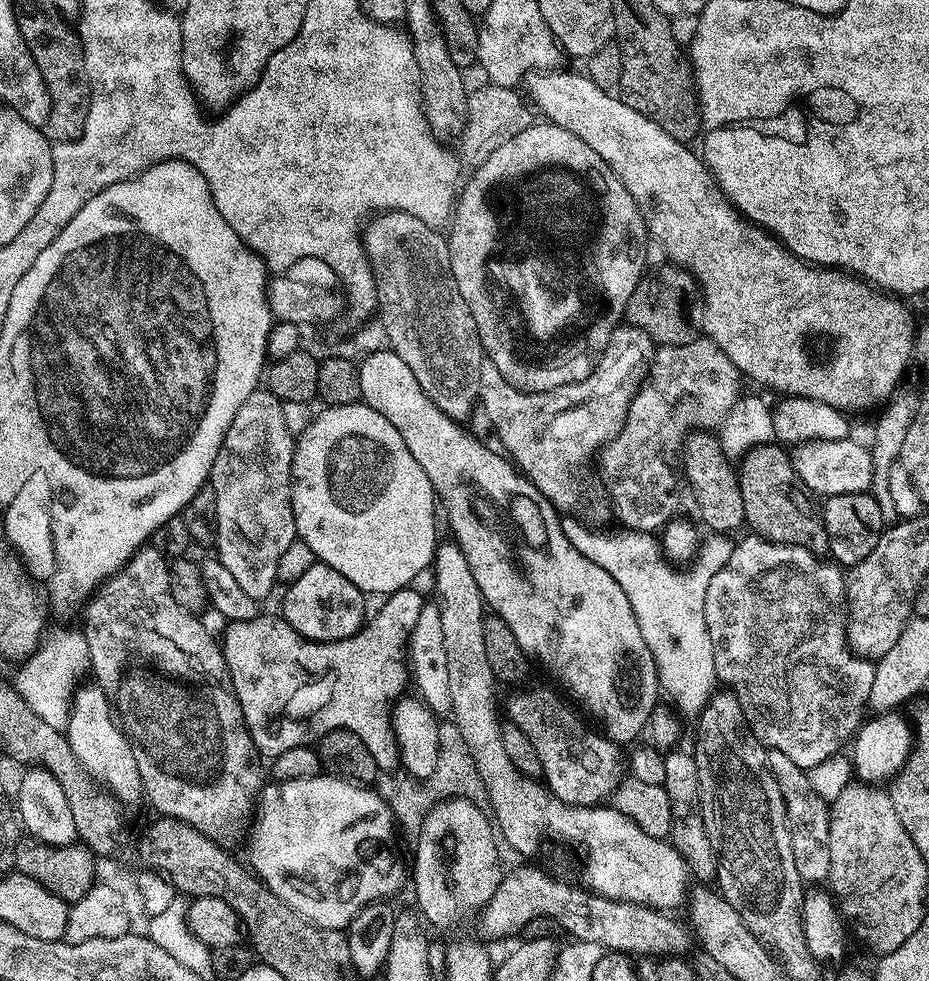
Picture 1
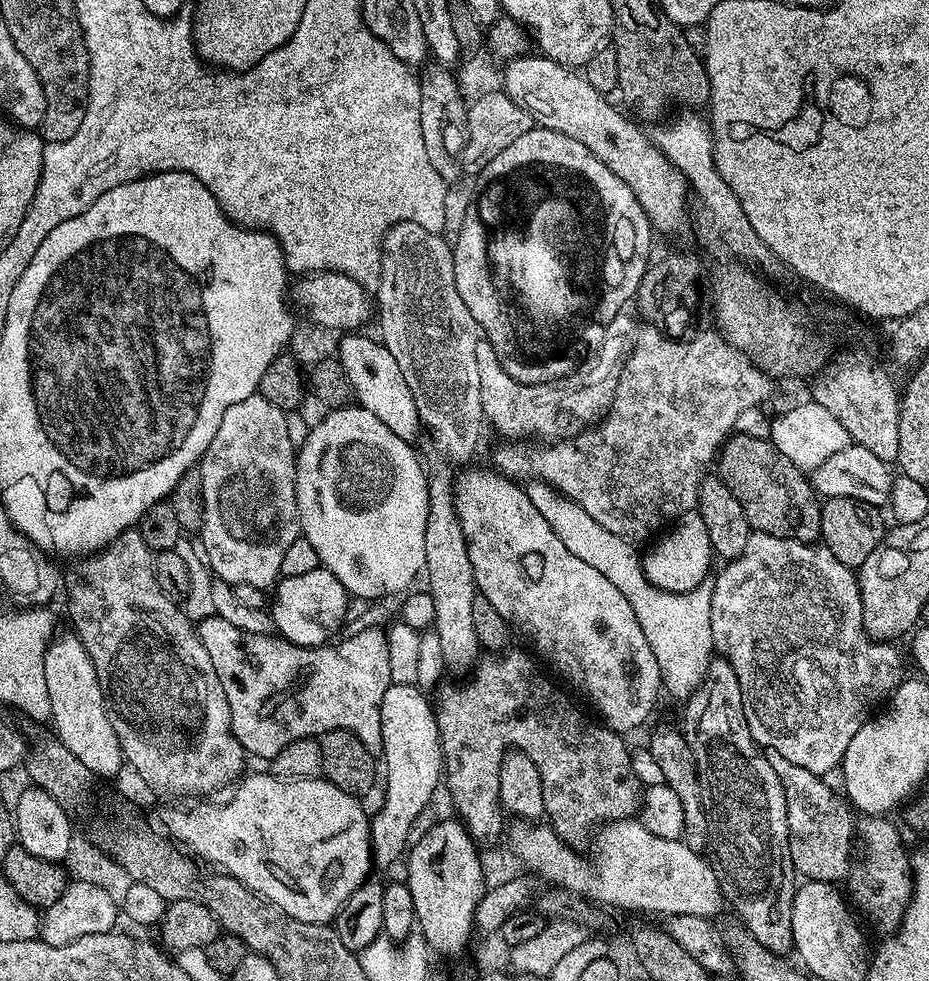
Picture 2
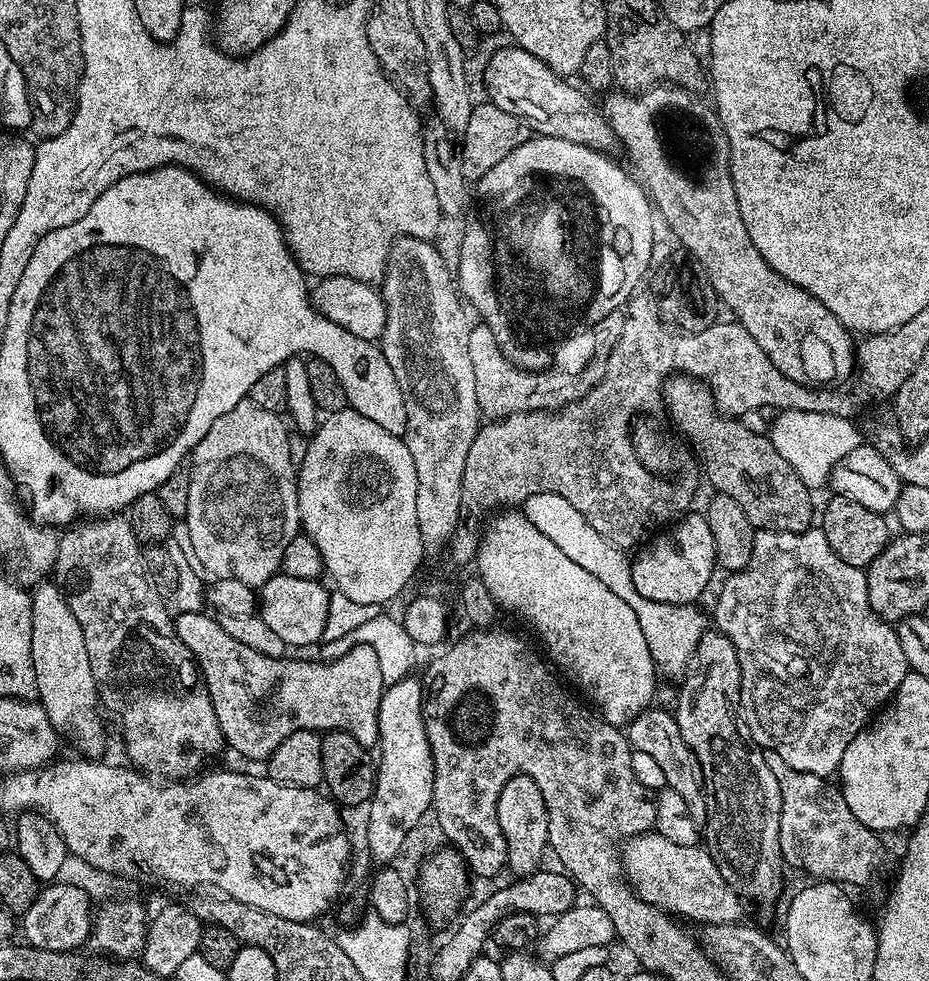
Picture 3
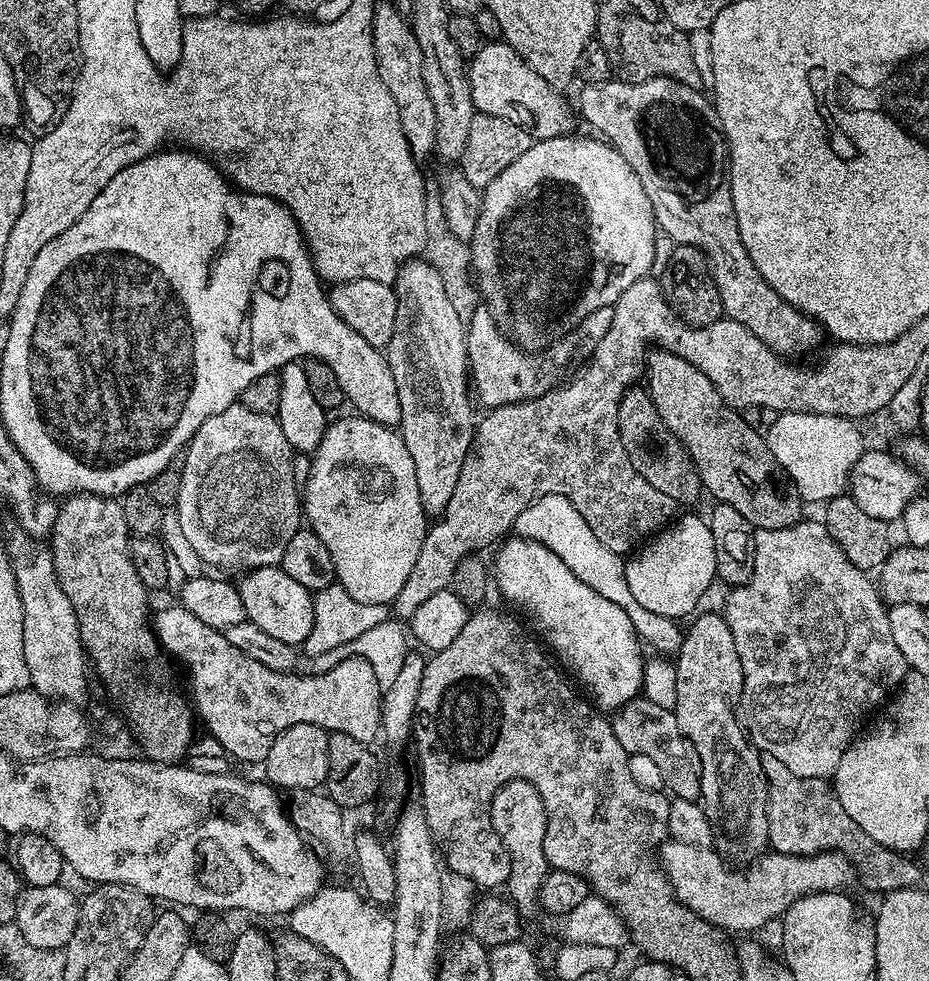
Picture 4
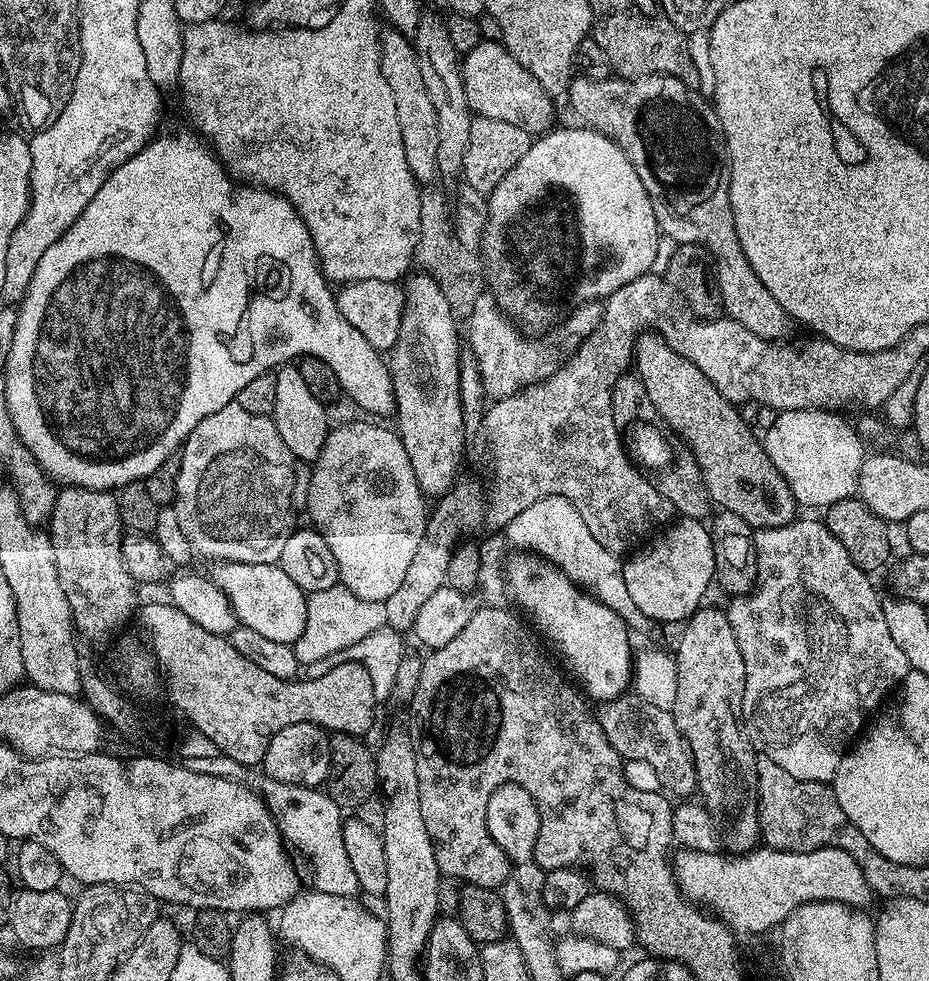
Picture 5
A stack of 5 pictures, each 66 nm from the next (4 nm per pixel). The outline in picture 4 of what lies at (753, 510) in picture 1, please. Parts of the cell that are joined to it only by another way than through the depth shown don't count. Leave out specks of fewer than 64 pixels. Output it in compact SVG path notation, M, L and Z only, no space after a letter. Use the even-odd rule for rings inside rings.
M653 347L646 356L646 380L647 376L647 399L654 406L654 410L658 410L670 434L683 442L684 449L688 451L698 470L703 491L707 495L709 492L716 504L734 506L734 510L738 510L738 514L742 514L742 518L746 518L746 522L750 522L753 529L778 530L800 523L800 495L792 487L792 481L780 468L772 451L768 449L767 439L755 427L748 425L737 409L724 403L714 382L710 382L710 378L706 378L706 374L702 374L698 366L686 362L686 358L678 358L678 354L667 352L665 348Z

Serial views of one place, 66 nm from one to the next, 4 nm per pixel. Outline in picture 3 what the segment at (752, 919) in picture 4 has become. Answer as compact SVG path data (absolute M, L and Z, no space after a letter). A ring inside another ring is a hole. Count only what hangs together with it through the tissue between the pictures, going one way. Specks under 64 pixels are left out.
M655 830L646 832L642 836L629 836L622 845L622 863L624 874L632 889L646 902L671 912L677 918L685 921L693 920L696 926L706 924L734 924L741 919L745 905L741 897L722 878L718 866L714 866L714 858L704 846L678 846L678 842L670 842Z

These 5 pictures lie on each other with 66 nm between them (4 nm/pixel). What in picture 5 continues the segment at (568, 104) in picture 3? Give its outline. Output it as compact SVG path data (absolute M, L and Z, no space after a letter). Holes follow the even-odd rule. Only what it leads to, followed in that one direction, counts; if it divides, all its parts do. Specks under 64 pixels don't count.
M483 39L478 46L474 46L474 50L463 53L460 77L473 117L510 122L510 126L522 126L522 130L529 134L543 134L553 127L553 97L536 81L534 74L522 66L522 62L508 53L503 44Z

